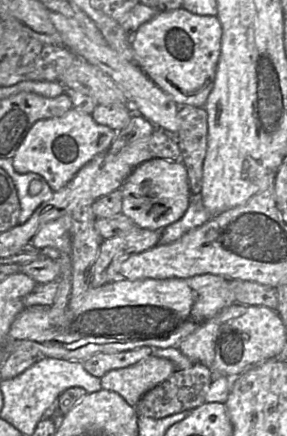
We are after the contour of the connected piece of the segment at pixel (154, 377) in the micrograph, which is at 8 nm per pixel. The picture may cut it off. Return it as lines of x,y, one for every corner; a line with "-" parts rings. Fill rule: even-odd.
151,355
134,365
107,372
101,378
101,386
104,390
118,393
135,407
148,391
176,370
172,361

